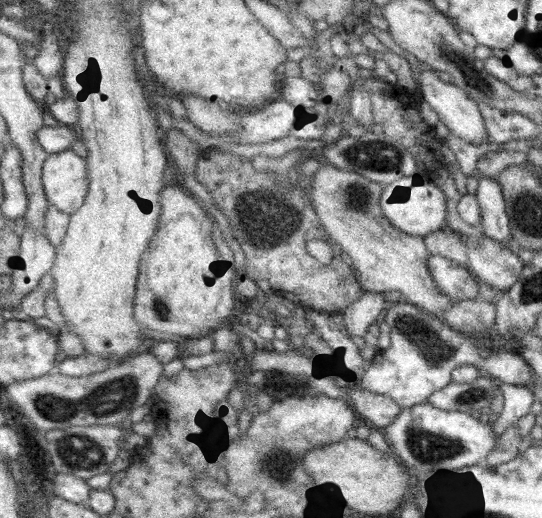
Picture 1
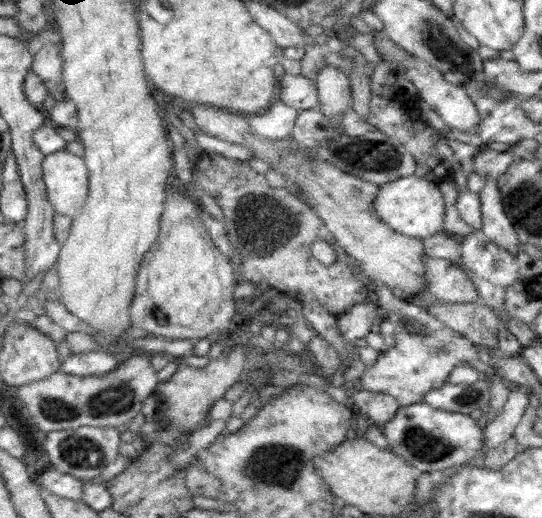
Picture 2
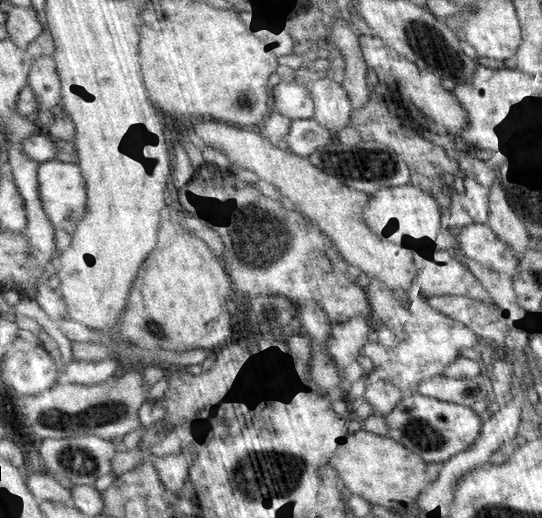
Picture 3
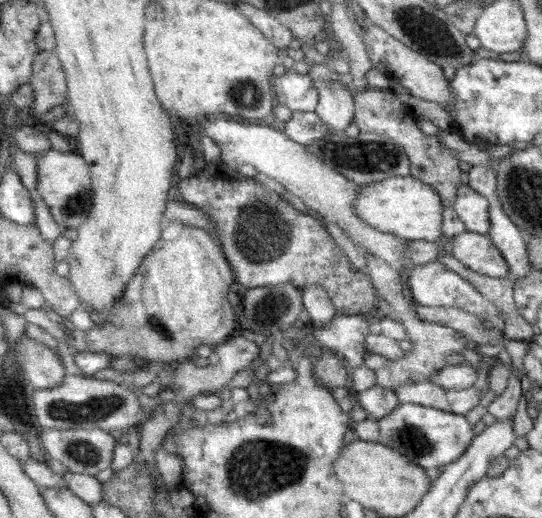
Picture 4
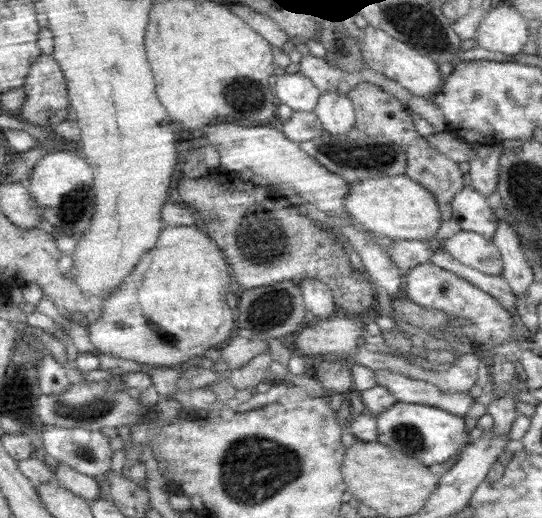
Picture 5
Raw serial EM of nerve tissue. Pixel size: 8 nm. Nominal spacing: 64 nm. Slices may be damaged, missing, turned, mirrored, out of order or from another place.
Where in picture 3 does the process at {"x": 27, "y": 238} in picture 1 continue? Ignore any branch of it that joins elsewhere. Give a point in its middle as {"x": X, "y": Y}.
{"x": 7, "y": 69}

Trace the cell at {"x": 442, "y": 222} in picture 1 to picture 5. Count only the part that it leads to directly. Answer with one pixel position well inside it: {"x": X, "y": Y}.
{"x": 400, "y": 207}

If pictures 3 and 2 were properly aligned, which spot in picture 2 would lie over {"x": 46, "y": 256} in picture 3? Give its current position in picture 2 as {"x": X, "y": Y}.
{"x": 50, "y": 247}

